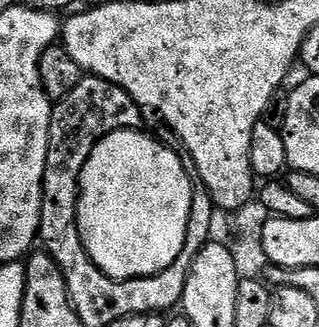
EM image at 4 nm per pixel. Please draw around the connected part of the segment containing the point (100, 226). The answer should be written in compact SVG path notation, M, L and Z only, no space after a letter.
M119 130L106 136L87 158L86 164L80 173L79 182L79 206L78 226L79 236L82 238L83 247L86 248L93 264L113 281L124 281L126 279L145 278L148 275L156 275L178 258L179 252L186 240L186 227L190 218L190 207L193 204L192 176L189 169L182 164L173 147L165 145L157 137L142 133L142 130Z

